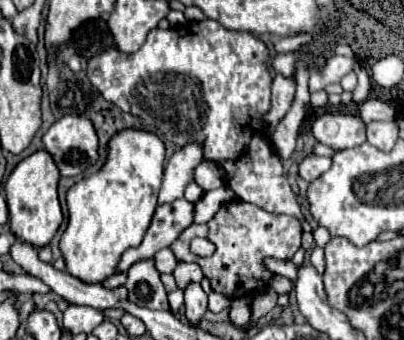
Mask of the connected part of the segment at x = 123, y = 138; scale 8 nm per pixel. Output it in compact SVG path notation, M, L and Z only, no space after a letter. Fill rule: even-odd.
M119 130L107 142L107 160L103 168L67 192L69 224L61 236L59 248L67 262L67 272L75 278L97 284L113 276L121 254L129 246L139 246L153 212L157 208L157 192L163 182L165 144L147 130Z

